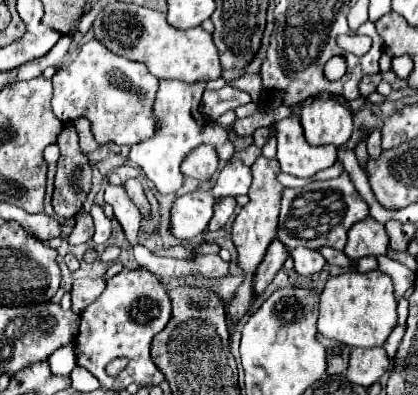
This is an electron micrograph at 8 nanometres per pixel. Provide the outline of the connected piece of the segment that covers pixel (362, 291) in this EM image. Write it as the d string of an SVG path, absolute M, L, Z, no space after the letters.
M346 271L330 277L320 295L318 331L350 347L382 347L396 327L396 299L392 281L382 271Z

